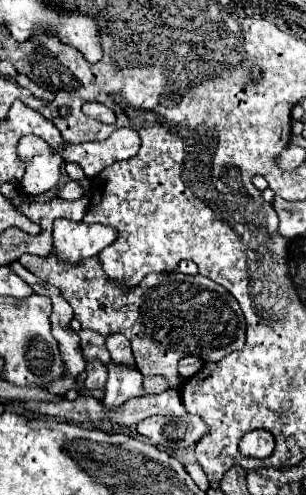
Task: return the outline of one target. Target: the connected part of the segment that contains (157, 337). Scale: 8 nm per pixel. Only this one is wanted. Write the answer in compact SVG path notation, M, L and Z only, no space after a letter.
M25 253L18 261L43 282L61 290L83 330L93 330L105 338L111 334L127 336L143 376L161 376L169 388L179 386L177 362L181 358L199 356L205 362L215 362L241 350L245 344L245 318L237 300L223 286L201 274L149 274L135 290L123 292L103 278L97 258L71 266L61 264L54 254L43 260Z

